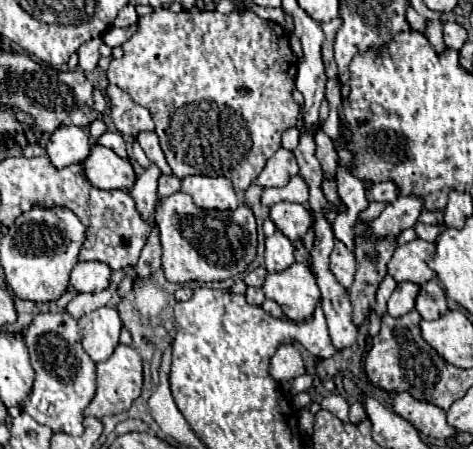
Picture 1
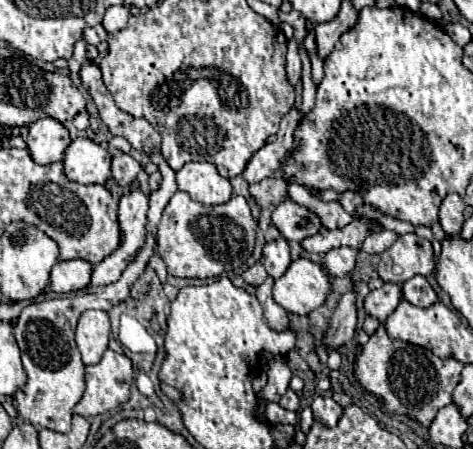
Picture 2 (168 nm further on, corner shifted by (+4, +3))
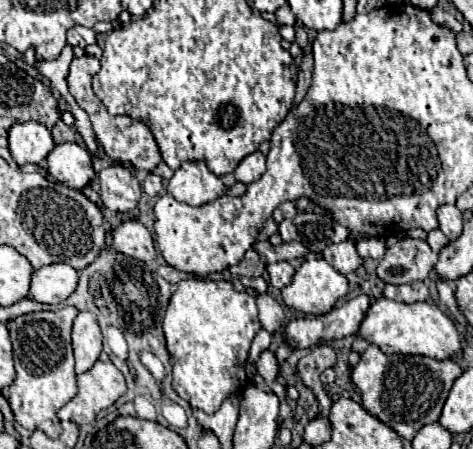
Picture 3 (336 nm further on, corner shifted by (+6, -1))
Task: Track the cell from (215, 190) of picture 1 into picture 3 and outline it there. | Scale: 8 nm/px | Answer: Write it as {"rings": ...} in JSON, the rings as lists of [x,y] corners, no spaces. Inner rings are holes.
{"rings":[[[184,162],[168,182],[166,188],[178,202],[202,206],[226,194],[226,186],[212,174],[204,162]]]}

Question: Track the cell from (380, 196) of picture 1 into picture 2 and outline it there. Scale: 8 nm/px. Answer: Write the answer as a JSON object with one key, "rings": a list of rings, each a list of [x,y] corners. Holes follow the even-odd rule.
{"rings":[[[344,192],[344,194],[342,194],[342,200],[340,200],[340,204],[344,206],[344,210],[346,210],[348,214],[352,214],[352,216],[354,216],[356,206],[362,204],[362,202],[364,202],[364,200],[362,200],[362,192]]]}

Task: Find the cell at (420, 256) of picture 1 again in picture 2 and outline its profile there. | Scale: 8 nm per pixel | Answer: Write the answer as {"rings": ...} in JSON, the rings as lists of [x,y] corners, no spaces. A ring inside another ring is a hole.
{"rings":[[[416,234],[398,236],[398,240],[380,254],[378,274],[384,282],[404,284],[406,280],[434,272],[434,250],[430,240],[418,238]]]}

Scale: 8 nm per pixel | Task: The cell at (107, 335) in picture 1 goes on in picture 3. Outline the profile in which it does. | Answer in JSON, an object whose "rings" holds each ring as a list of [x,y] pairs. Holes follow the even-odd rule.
{"rings":[[[78,312],[72,326],[72,348],[76,358],[76,374],[90,370],[102,352],[102,332],[94,314]]]}

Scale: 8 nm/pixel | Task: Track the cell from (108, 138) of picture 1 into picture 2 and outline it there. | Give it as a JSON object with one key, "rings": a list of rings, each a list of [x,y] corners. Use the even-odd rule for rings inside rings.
{"rings":[[[118,152],[112,158],[112,178],[120,184],[120,186],[130,186],[136,180],[136,174],[142,170],[142,166],[128,154]]]}

